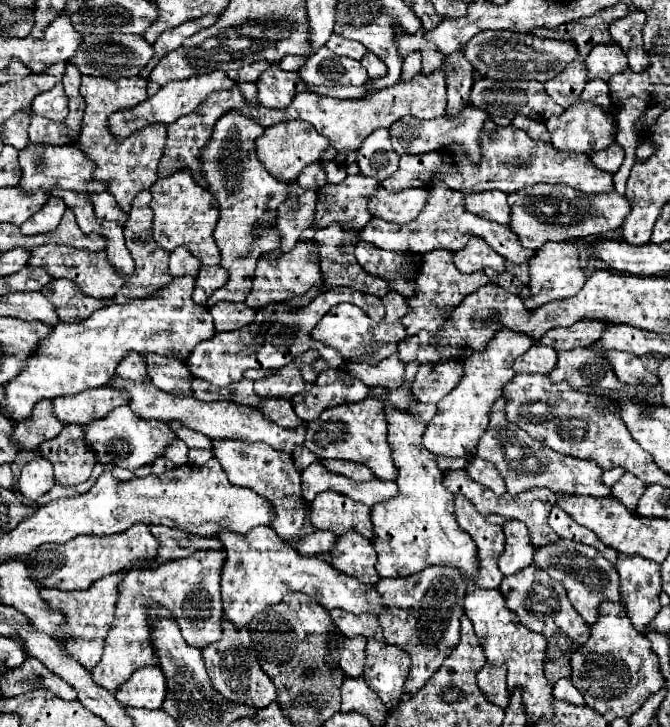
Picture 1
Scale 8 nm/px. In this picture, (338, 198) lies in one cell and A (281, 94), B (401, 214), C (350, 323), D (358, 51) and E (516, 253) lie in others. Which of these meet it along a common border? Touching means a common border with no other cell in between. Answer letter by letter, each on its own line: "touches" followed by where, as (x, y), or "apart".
A: apart
B: touches (369, 201)
C: apart
D: apart
E: touches (362, 228)

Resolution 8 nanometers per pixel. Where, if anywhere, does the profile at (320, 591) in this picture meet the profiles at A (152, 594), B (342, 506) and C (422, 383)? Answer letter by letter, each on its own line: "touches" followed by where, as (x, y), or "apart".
A: touches (220, 583)
B: apart
C: apart

